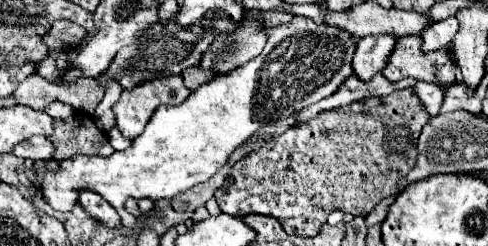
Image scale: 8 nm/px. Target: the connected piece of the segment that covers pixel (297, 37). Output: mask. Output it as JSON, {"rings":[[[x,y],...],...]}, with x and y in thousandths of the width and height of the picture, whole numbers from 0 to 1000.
{"rings":[[[605,65],[596,89],[551,114],[547,130],[551,130],[551,163],[527,236],[518,236],[494,276],[482,276],[461,309],[441,309],[367,431],[326,431],[309,472],[309,488],[301,496],[297,537],[281,553],[260,610],[236,618],[223,642],[154,634],[129,659],[105,650],[96,659],[96,683],[72,683],[76,756],[84,764],[92,821],[105,829],[109,854],[141,862],[162,821],[162,780],[186,772],[211,797],[240,854],[250,911],[273,935],[277,882],[256,882],[254,829],[260,805],[277,805],[277,813],[305,805],[322,821],[334,805],[355,805],[395,764],[400,748],[428,732],[465,659],[473,618],[498,577],[506,577],[535,520],[535,504],[555,504],[559,480],[592,472],[600,455],[637,431],[641,415],[654,415],[686,382],[691,358],[723,301],[719,236],[727,220],[732,179],[719,154],[719,138],[711,138],[707,122],[670,98],[650,106],[641,81],[625,65]]]}

